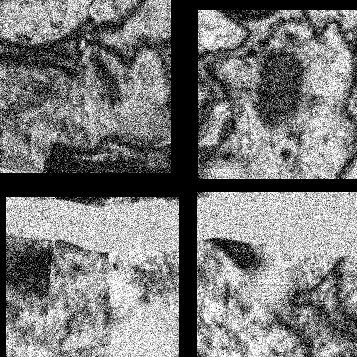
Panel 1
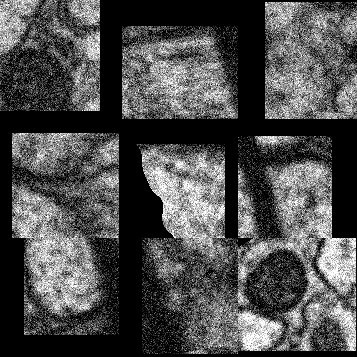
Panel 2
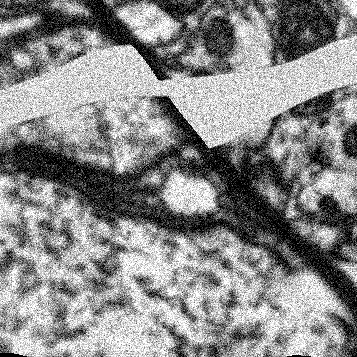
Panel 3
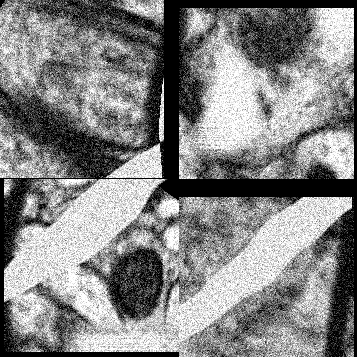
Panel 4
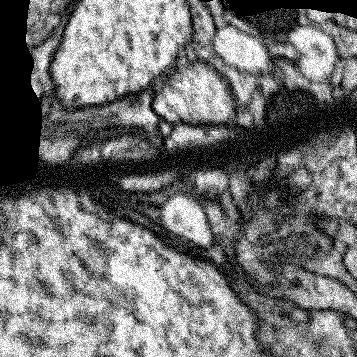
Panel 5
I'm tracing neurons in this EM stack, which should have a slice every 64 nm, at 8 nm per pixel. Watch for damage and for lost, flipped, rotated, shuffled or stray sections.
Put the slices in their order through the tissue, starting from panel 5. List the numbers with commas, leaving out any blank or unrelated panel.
5, 3, 2, 4, 1

